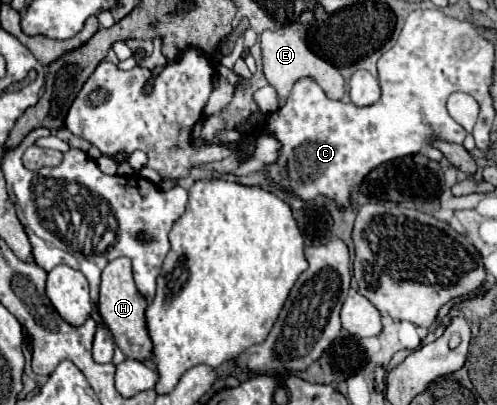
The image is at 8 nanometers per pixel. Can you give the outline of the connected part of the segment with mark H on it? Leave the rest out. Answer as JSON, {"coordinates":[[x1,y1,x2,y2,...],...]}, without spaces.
{"coordinates":[[118,257,106,265,102,271,102,283,100,283,100,305,98,311,106,323,106,327,112,331,116,345,126,355,126,359,134,361,148,361,152,359,152,339,146,329,146,299,136,289,136,283,132,279,132,263,128,257]]}

